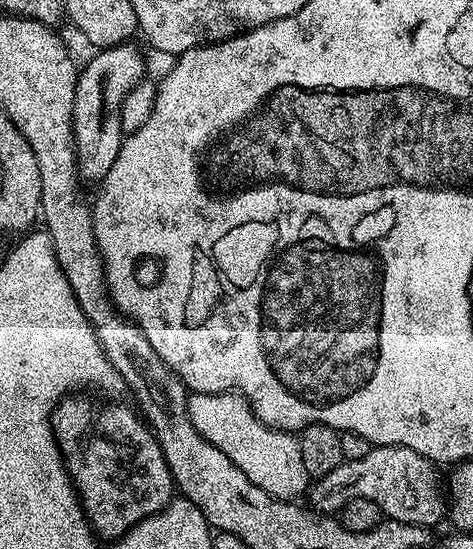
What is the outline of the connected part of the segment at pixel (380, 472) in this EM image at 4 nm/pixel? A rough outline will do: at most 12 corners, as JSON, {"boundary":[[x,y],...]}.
{"boundary":[[400,445],[373,446],[315,480],[311,506],[354,497],[387,518],[435,528],[446,515],[437,464]]}

